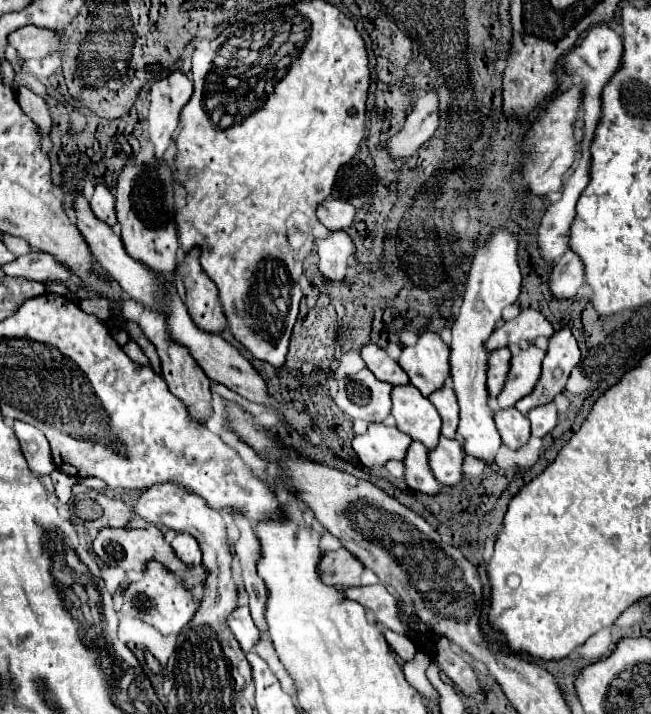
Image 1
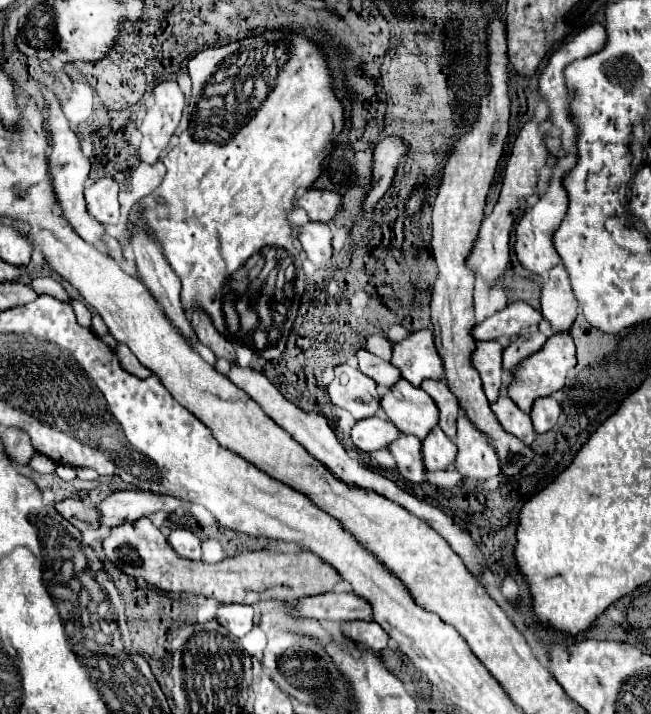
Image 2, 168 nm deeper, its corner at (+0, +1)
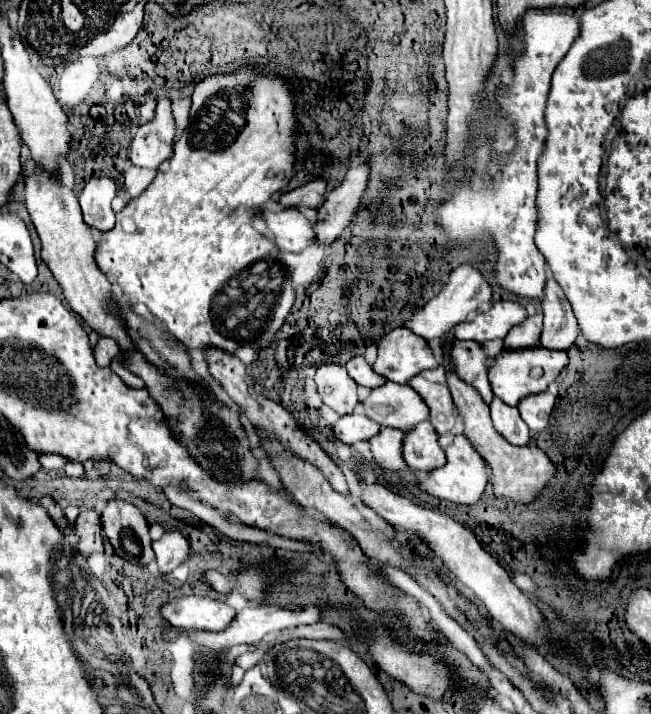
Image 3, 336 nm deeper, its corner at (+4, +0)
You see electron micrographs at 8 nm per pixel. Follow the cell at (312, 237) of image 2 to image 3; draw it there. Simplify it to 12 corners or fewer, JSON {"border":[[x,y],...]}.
{"border":[[295,208],[257,216],[279,250],[301,252],[313,244],[313,222]]}

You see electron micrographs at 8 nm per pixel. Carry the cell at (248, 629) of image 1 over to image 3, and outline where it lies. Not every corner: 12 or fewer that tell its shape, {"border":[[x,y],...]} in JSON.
{"border":[[181,596],[161,606],[179,628],[227,628],[235,610],[207,596]]}

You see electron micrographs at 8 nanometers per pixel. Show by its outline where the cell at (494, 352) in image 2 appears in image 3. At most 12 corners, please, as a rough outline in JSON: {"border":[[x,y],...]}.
{"border":[[453,340],[455,374],[471,384],[485,404],[493,400],[487,356],[477,342]]}

